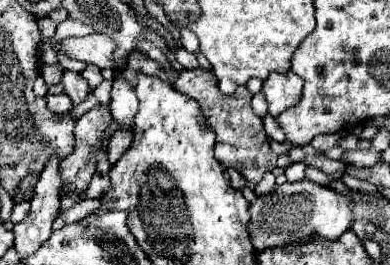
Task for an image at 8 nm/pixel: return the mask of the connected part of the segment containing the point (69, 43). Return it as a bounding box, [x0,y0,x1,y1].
[61,35,115,69]

